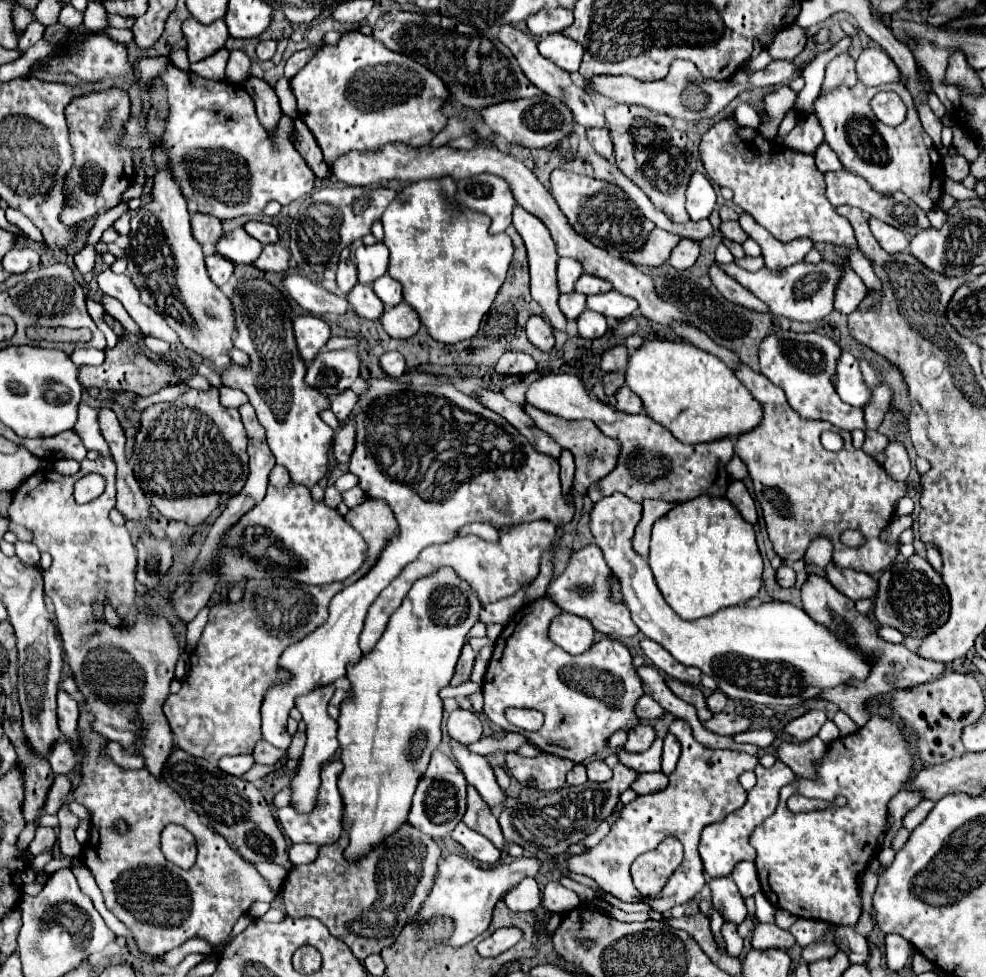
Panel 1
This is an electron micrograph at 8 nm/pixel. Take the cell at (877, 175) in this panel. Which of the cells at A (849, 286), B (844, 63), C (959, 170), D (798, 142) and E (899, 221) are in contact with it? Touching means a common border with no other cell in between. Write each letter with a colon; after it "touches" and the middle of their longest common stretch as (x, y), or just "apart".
A: apart
B: touches (839, 86)
C: touches (942, 167)
D: touches (819, 124)
E: touches (886, 193)

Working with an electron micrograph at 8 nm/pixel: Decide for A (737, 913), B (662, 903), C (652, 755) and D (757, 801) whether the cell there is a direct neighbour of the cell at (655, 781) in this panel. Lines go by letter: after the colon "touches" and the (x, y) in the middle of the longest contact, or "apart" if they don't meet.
A: apart
B: touches (658, 790)
C: touches (650, 772)
D: apart

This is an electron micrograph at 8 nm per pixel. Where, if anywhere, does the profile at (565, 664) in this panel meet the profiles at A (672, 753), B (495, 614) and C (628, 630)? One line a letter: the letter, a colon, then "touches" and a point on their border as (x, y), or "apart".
A: apart
B: touches (513, 615)
C: touches (554, 603)

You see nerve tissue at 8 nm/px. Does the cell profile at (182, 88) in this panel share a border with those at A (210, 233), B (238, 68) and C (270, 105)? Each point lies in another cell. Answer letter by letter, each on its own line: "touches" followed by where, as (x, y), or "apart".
A: touches (208, 214)
B: touches (233, 83)
C: touches (256, 112)

